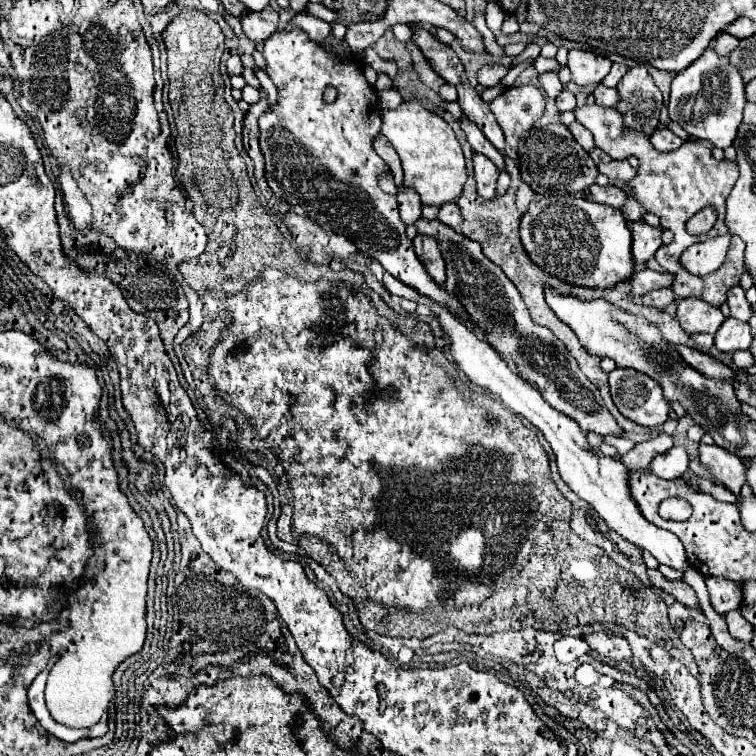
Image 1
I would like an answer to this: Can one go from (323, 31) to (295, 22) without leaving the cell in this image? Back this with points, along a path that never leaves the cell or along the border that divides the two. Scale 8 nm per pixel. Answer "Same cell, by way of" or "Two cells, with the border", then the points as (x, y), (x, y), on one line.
Same cell, by way of (311, 24)

